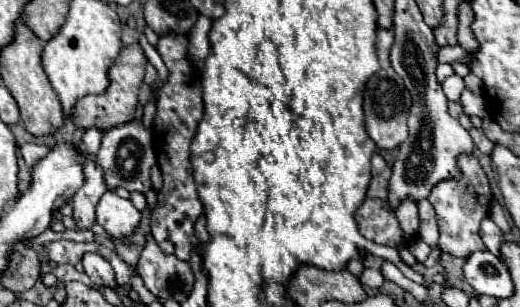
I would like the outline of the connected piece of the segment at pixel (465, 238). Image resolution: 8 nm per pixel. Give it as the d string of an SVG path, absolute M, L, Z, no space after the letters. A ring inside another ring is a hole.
M474 156L458 158L458 166L462 170L462 178L440 182L438 186L434 186L428 200L432 202L436 216L438 216L440 248L448 254L464 258L466 254L472 254L476 250L486 250L478 228L480 228L482 218L490 210L490 184L488 184L484 170L480 168L480 164ZM478 190L480 190L480 196L478 196Z

